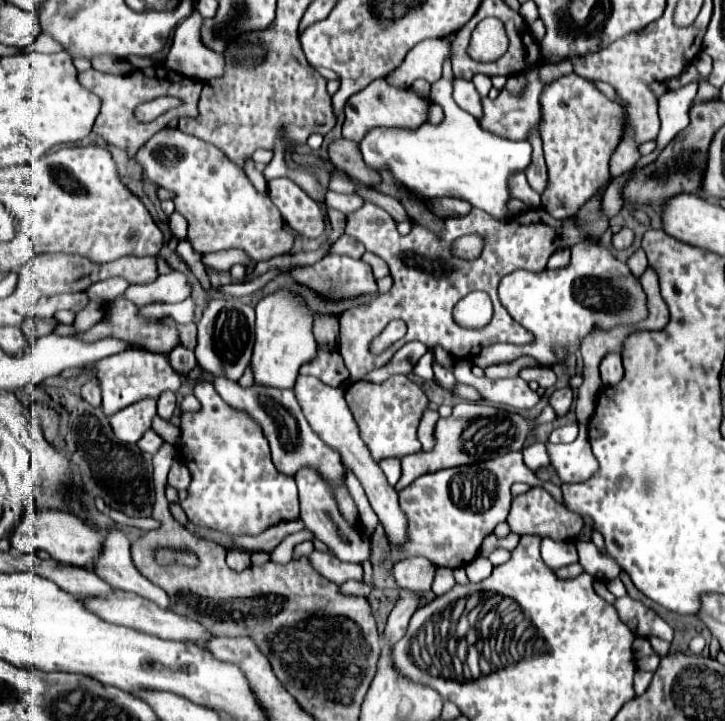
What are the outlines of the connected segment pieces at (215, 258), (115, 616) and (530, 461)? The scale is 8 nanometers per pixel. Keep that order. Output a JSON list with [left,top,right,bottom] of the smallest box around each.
[[201,250,249,270],[79,590,213,642],[523,442,549,472]]

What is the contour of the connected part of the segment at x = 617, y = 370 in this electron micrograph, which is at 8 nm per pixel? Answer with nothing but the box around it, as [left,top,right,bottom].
[601,352,623,384]

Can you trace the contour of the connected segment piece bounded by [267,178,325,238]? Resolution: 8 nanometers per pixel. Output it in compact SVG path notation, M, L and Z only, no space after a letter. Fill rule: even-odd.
M275 178L269 182L267 194L271 198L273 190L273 204L279 208L281 216L293 230L299 230L305 236L317 238L323 230L323 212L315 200L311 200L293 180L289 178Z

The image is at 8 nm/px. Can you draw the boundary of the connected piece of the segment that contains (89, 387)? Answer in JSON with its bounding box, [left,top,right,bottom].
[81,378,101,408]

